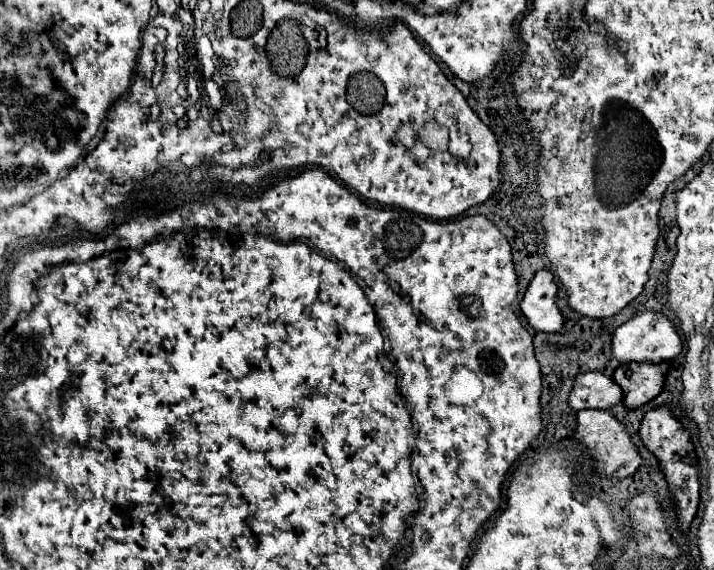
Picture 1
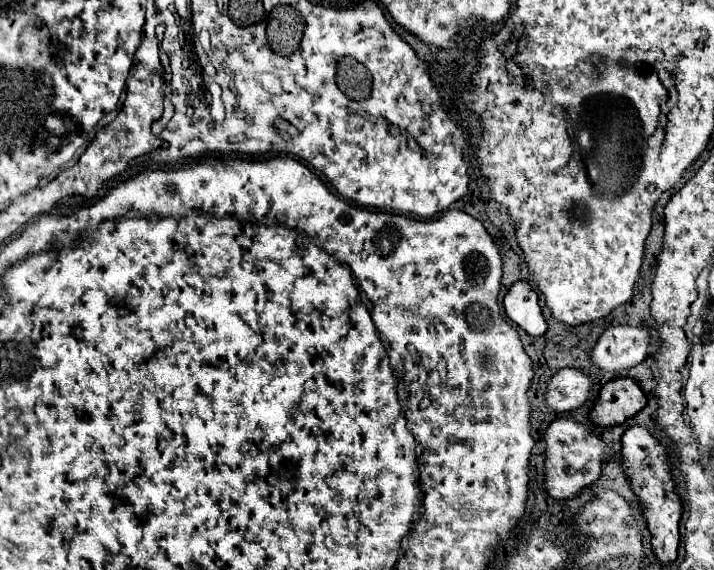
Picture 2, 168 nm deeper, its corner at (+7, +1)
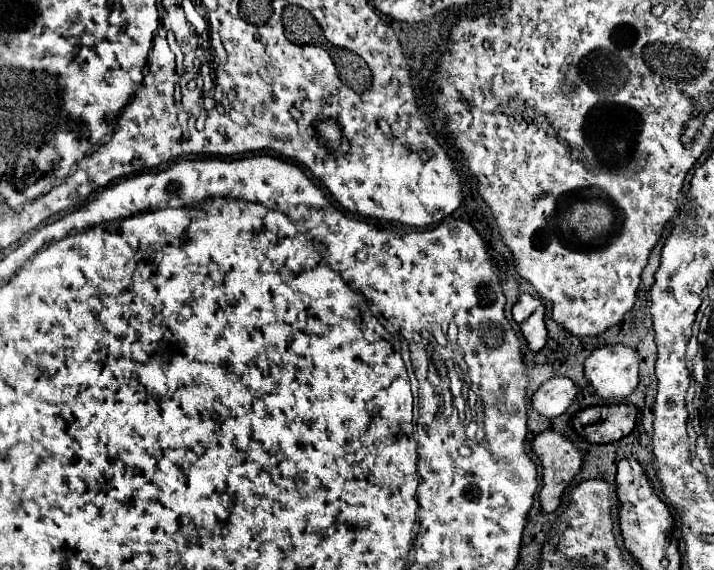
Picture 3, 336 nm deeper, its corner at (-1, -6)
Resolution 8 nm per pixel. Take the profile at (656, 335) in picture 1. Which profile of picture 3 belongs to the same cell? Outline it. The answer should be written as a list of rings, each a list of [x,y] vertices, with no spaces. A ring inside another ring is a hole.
[[[626,345],[594,349],[584,361],[584,377],[602,399],[626,399],[638,385],[638,355]]]

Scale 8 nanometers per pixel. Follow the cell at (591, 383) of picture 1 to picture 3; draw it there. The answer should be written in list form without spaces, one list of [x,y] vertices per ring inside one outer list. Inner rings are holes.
[[[552,377],[532,395],[532,407],[544,417],[558,417],[574,403],[576,395],[578,389],[568,377]]]

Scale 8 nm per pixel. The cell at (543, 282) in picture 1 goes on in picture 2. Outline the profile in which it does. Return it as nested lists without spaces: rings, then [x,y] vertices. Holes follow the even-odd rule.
[[[516,282],[504,296],[504,312],[530,336],[542,336],[548,328],[542,308],[538,304],[538,294],[528,282]]]

